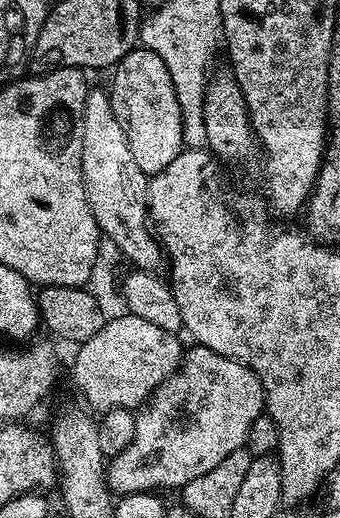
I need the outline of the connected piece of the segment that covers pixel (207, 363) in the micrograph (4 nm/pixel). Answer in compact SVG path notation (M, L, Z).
M190 345L184 351L181 364L165 381L157 385L148 402L136 411L135 436L123 452L112 455L107 462L107 481L114 495L148 494L176 491L195 476L211 472L219 460L231 456L249 441L249 429L265 410L265 393L261 381L251 367L233 358L224 358L206 346Z

